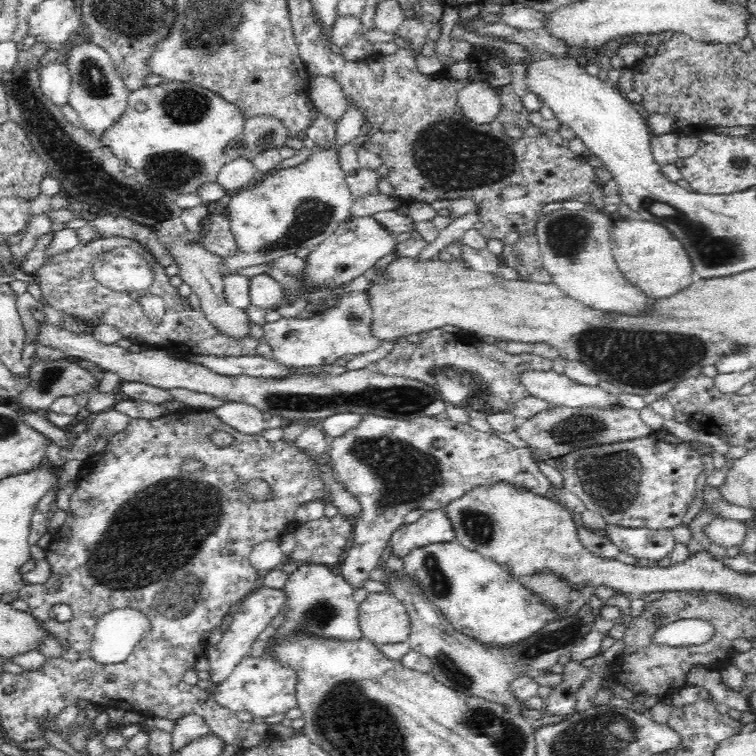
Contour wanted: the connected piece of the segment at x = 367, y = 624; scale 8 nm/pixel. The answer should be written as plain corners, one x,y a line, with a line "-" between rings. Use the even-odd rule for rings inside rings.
386,591
368,593
366,599
359,604
359,628
363,638
373,644
396,644
408,641
410,620
407,610
391,594

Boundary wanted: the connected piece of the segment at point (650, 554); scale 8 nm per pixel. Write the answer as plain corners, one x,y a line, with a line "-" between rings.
606,523
602,528
604,536
620,550
636,560
662,560
676,544
671,529
652,530
651,528
624,528

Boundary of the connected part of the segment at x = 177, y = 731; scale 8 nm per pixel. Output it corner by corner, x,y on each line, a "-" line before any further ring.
196,713
181,714
175,718
169,750
172,753
177,753
199,736
208,733
212,732
209,732
209,726
202,715

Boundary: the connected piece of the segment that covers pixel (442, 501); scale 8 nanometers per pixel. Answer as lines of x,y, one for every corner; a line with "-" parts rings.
366,411
364,414
361,414
360,422
356,424
356,428
350,428
350,430
347,430
344,434
329,440
330,446
328,448
328,453
332,455
332,459
334,459
339,482
347,489
347,492
356,497
362,505
362,516
360,516
359,521
353,524
354,540
352,540
352,545
348,548
346,558
344,558
342,564
339,564
341,568
340,575
344,578
347,584
351,584
355,589
362,587
363,583
368,580
369,572
375,568
377,559
384,550
386,542
390,541
391,535
403,525
404,516
406,516
408,512
412,512
412,510
431,511
436,509
446,509
450,504
462,500
464,496
471,494
474,490
494,489
499,485
509,485
512,489
516,489
522,493
551,498
551,483
538,468
531,451
524,447
514,447
511,443
492,436
490,433
476,430
476,428
473,428
467,422
452,421
448,418
442,418
442,420
440,420
440,418
436,418
436,416
427,415
410,418
409,420
398,420
396,418
383,417
382,415
373,414
371,411

